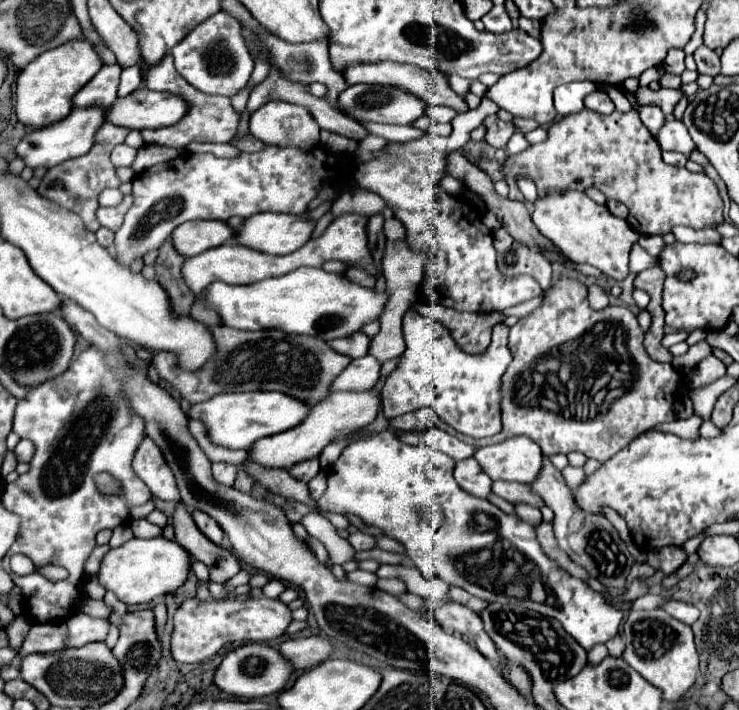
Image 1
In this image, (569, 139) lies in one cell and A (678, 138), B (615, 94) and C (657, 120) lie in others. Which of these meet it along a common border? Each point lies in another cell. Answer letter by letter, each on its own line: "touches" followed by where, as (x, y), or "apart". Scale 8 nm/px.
A: touches (657, 143)
B: touches (623, 111)
C: touches (643, 124)

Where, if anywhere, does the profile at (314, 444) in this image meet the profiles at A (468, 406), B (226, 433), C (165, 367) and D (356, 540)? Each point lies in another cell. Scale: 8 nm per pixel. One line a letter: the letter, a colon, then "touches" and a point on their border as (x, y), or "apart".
A: touches (380, 401)
B: touches (282, 431)
C: touches (322, 399)
D: apart

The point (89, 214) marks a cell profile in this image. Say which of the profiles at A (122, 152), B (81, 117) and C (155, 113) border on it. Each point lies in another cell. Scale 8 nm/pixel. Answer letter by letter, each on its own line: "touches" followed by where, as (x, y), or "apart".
A: touches (111, 152)
B: touches (80, 155)
C: touches (119, 125)

